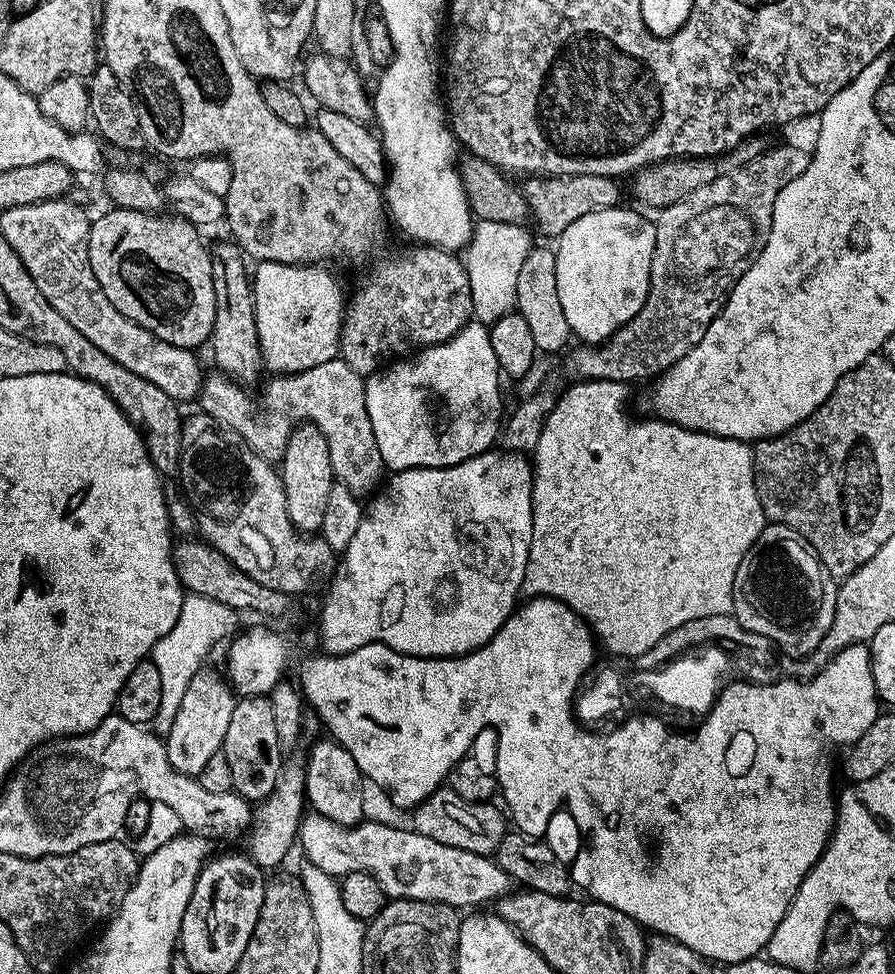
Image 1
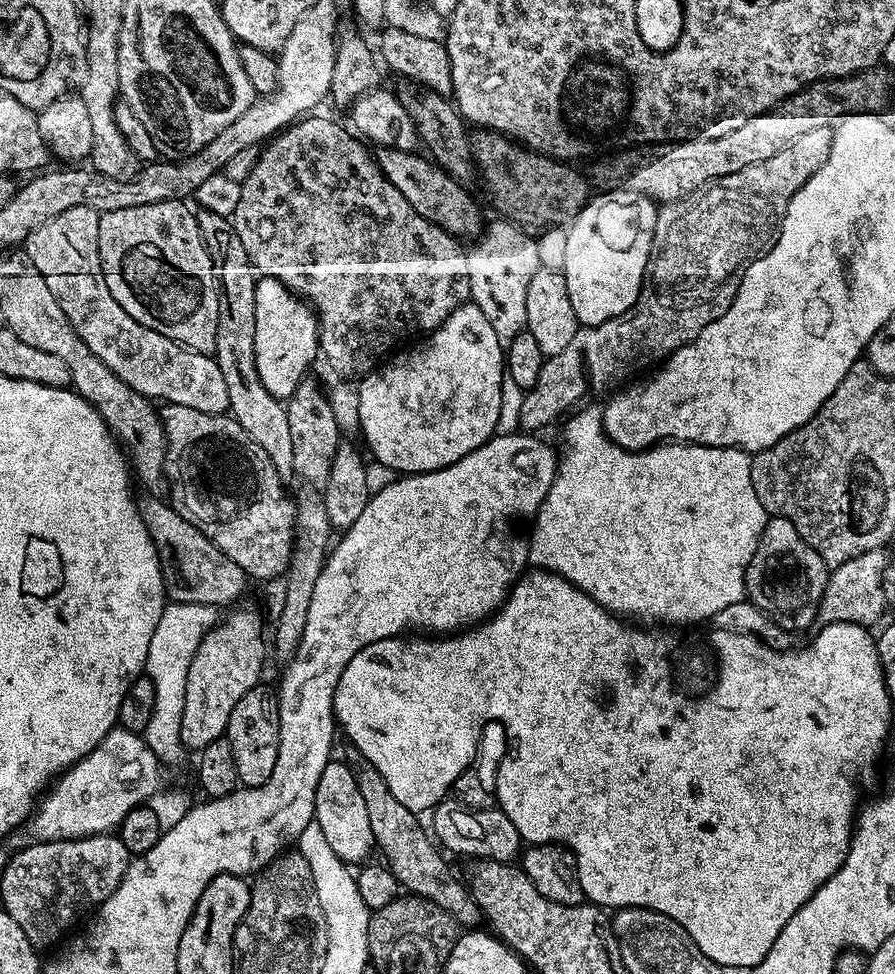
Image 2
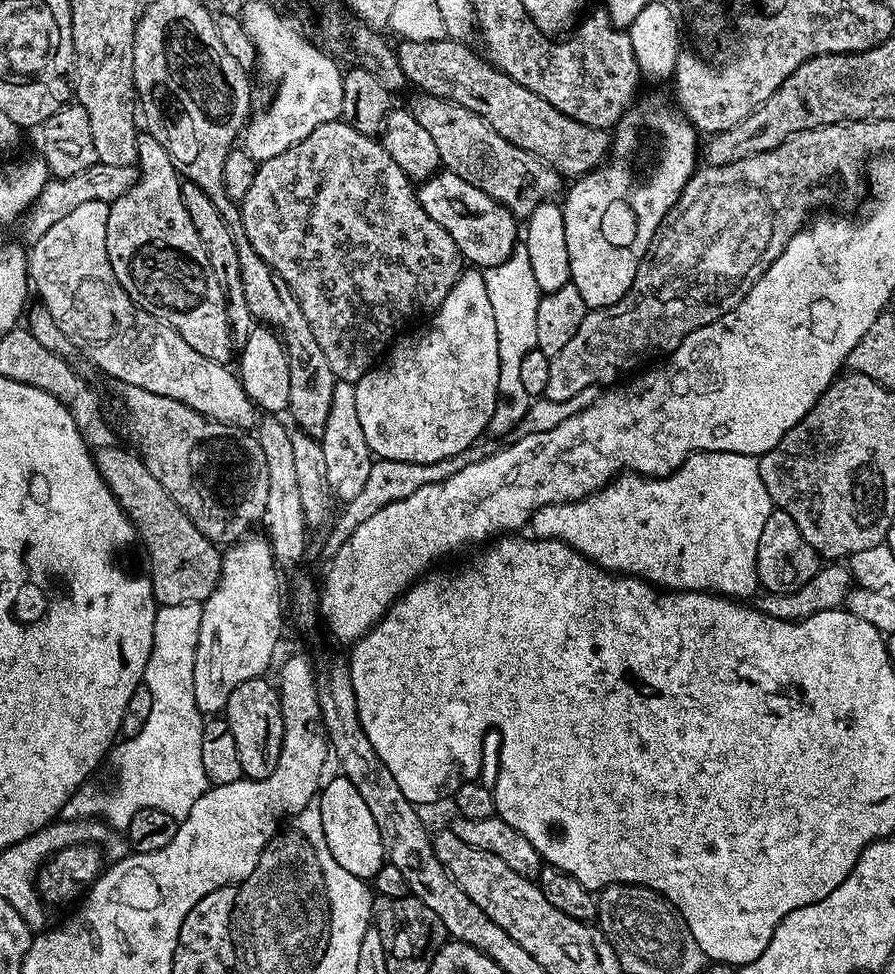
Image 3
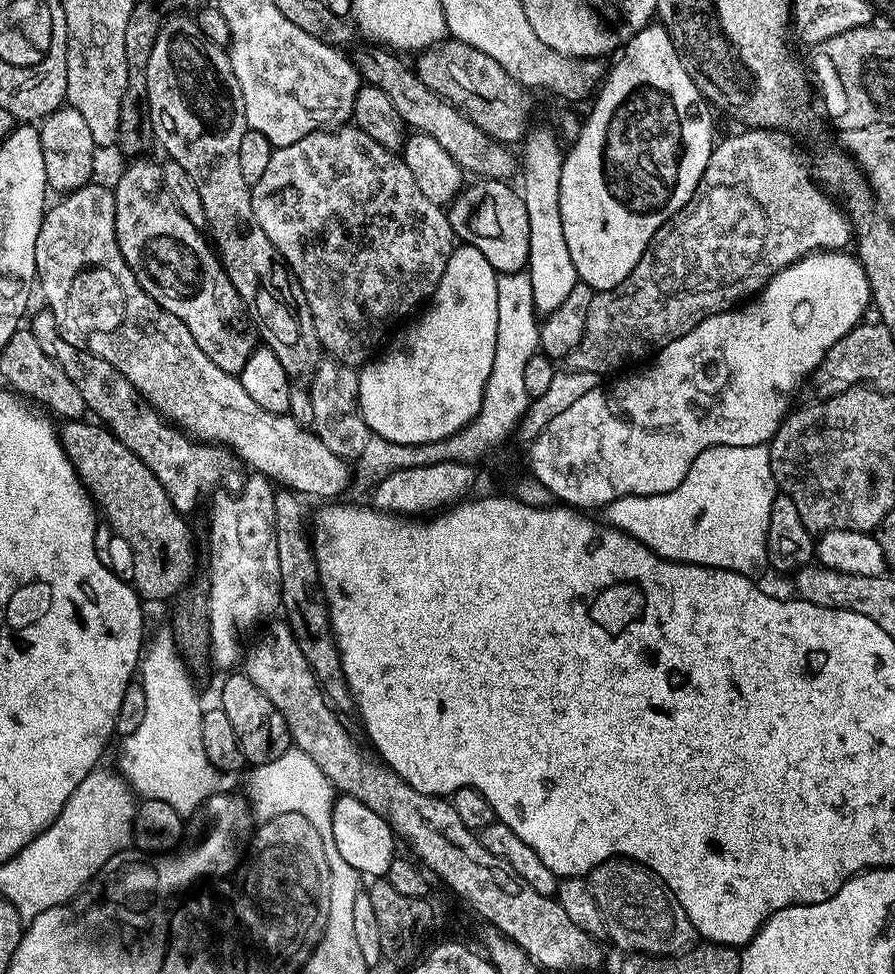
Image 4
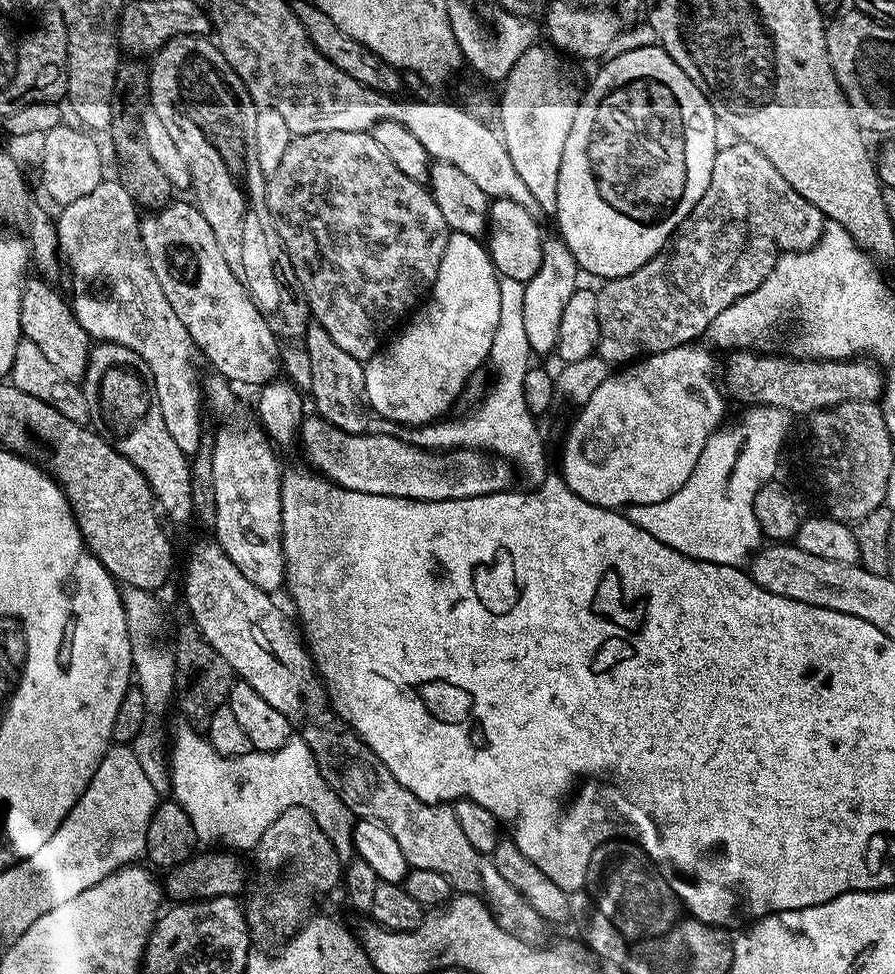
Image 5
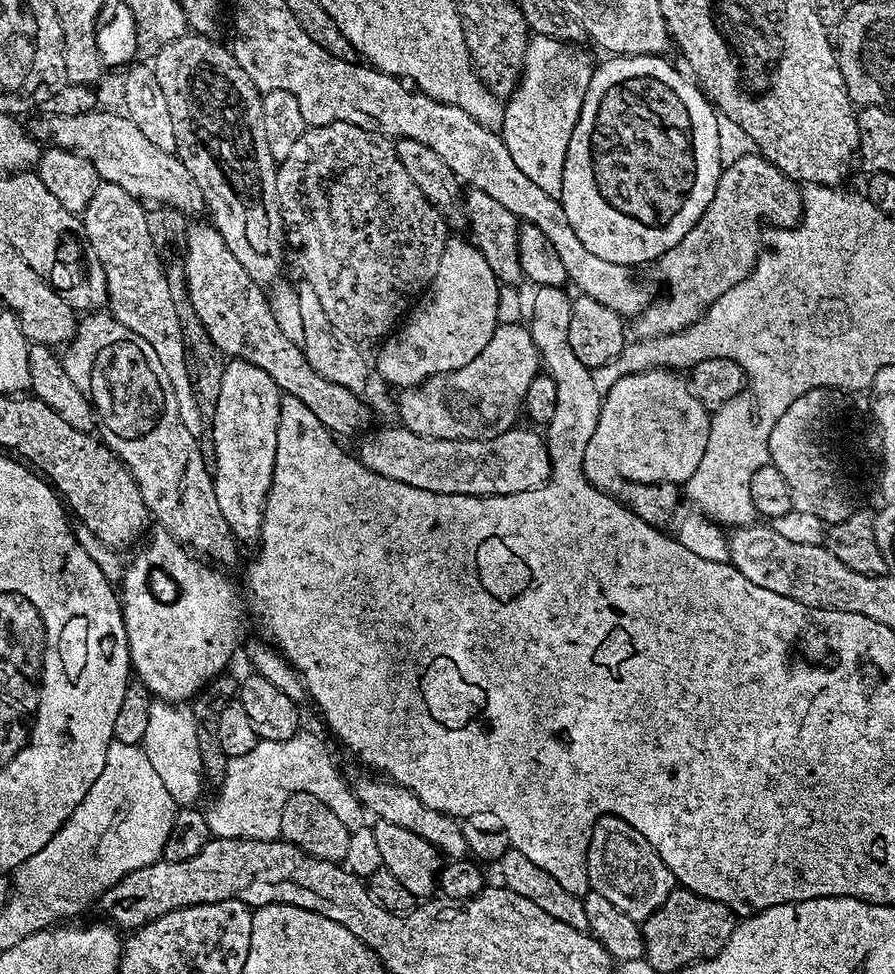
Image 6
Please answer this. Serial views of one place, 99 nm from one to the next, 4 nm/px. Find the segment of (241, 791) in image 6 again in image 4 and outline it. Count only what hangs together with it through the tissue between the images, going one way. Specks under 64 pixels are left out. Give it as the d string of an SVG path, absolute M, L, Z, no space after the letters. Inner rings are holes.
M164 630L156 637L151 637L146 651L143 653L140 667L138 669L138 682L146 690L146 718L134 730L134 734L123 737L120 748L120 765L118 771L129 784L137 797L145 800L161 800L174 810L178 810L180 815L191 817L192 811L203 809L211 796L217 795L221 791L221 773L210 762L206 756L206 746L202 746L200 737L200 718L202 715L202 703L196 697L196 684L192 681L193 673L190 671L185 659L180 655L180 650L175 644L171 631ZM290 746L282 754L282 758L257 764L251 771L242 792L250 805L251 815L257 821L263 822L278 814L302 814L302 818L312 823L314 830L323 832L325 846L330 850L335 849L332 808L336 805L338 793L332 787L330 778L318 772L318 766L307 754L302 754L302 750Z

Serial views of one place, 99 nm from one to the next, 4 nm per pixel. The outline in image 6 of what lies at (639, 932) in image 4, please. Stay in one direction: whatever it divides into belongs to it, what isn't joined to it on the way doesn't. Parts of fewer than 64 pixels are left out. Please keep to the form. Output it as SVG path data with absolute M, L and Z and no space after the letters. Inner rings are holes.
M600 816L592 825L588 858L586 861L586 879L591 891L602 894L622 914L642 922L651 912L658 910L662 902L674 891L672 871L664 865L662 858L642 838L634 826L630 826L617 816Z

